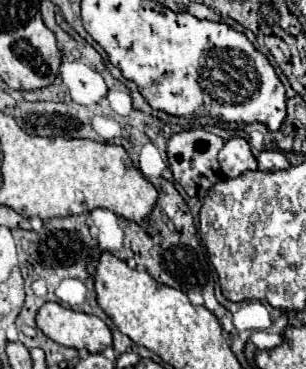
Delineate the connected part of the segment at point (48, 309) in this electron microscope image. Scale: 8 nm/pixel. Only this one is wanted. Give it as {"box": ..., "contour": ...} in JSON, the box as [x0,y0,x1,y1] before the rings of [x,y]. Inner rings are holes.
{"box":[37,302,111,352],"contour":[[[45,302],[37,316],[39,330],[57,344],[87,352],[101,352],[111,344],[111,330],[97,316],[65,308],[57,302]]]}

